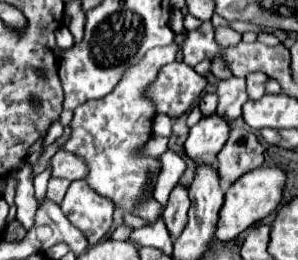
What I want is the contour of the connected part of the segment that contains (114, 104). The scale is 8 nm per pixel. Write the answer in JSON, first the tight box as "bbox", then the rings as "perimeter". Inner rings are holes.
{"bbox":[62,33,186,225],"perimeter":[[[186,33],[176,35],[174,43],[168,47],[156,47],[148,51],[146,57],[136,63],[136,67],[128,67],[128,71],[124,71],[120,83],[110,91],[110,95],[76,107],[70,123],[70,137],[62,145],[64,151],[76,153],[76,157],[88,165],[86,183],[96,193],[110,199],[114,207],[142,217],[148,225],[162,217],[162,205],[152,195],[148,195],[148,175],[160,167],[160,161],[136,155],[136,151],[140,151],[140,147],[144,147],[144,143],[152,137],[154,119],[154,107],[148,99],[144,99],[142,91],[156,79],[156,73],[162,65],[174,61],[178,45],[182,45],[184,39]]]}

